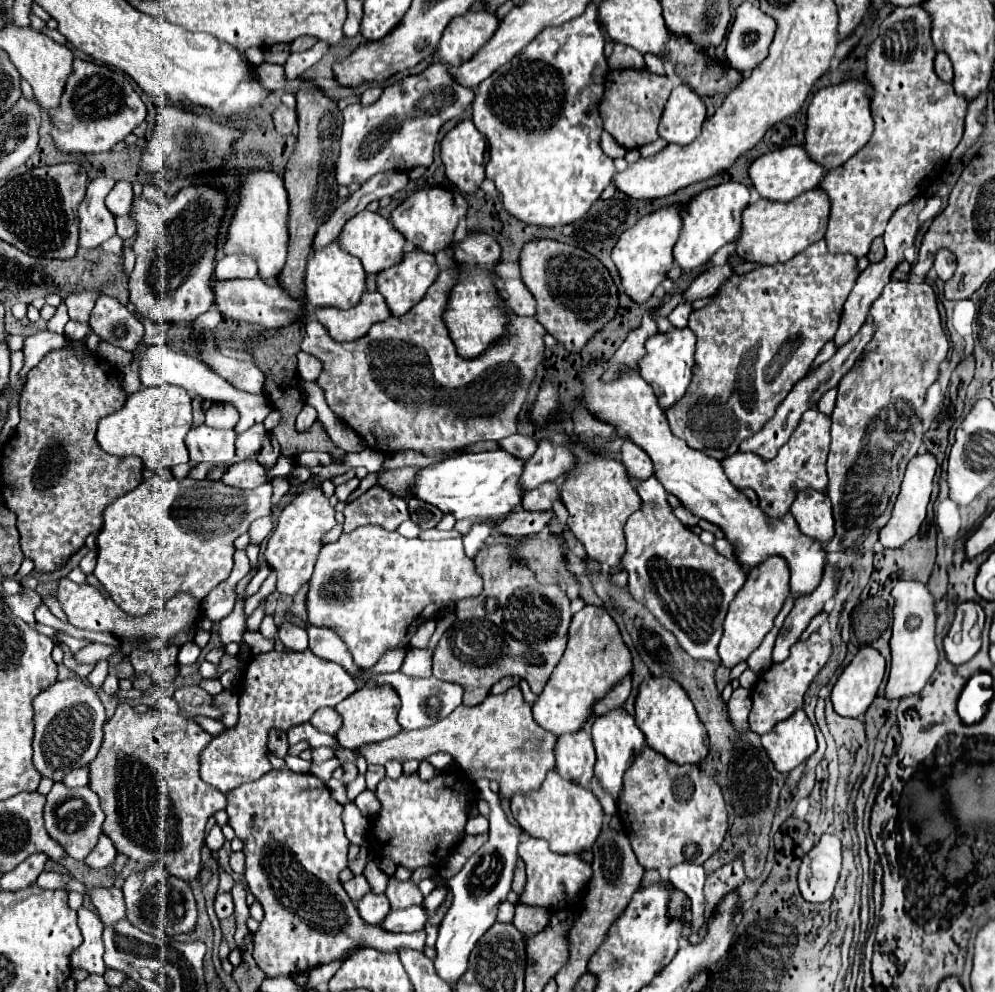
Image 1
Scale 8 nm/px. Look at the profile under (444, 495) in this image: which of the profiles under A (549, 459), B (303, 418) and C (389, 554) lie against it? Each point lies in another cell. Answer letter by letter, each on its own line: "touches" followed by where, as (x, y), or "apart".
A: touches (520, 478)
B: apart
C: apart

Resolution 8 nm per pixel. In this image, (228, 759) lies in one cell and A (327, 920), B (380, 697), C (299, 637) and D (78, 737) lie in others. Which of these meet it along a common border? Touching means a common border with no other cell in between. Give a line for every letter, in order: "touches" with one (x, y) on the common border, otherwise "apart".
A: touches (248, 782)
B: touches (347, 697)
C: touches (299, 651)
D: apart

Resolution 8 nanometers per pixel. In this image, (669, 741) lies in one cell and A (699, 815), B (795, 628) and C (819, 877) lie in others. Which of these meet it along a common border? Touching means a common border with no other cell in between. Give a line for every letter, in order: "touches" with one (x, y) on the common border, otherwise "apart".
A: touches (668, 758)
B: apart
C: apart

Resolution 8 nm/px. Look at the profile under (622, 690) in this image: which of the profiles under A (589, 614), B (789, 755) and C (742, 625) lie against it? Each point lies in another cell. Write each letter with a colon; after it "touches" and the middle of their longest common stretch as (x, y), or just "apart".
A: touches (607, 692)
B: apart
C: apart

